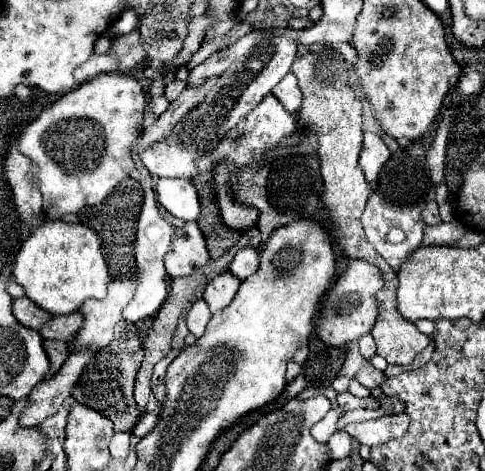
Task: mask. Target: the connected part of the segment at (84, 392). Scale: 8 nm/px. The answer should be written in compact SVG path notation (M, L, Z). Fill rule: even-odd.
M118 327L110 347L106 347L106 351L98 351L98 355L94 355L88 367L82 371L80 379L72 389L72 397L78 403L106 415L114 423L114 431L132 433L142 415L132 395L134 379L138 375L142 357L144 357L144 349L140 345L136 327Z

